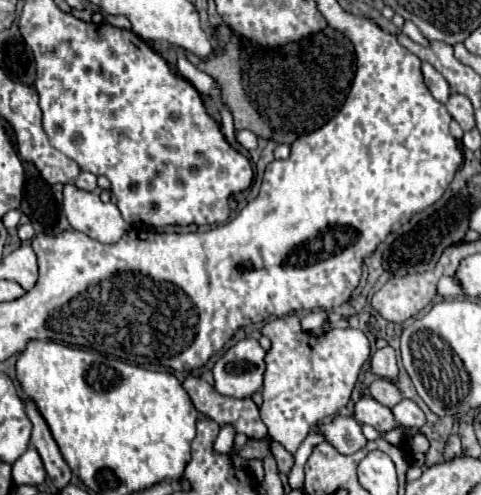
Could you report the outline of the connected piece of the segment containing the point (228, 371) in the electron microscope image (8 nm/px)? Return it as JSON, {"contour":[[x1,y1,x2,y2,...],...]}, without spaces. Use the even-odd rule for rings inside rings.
{"contour":[[242,338,214,364,214,386,224,396,248,398,262,388,266,352,254,338]]}

